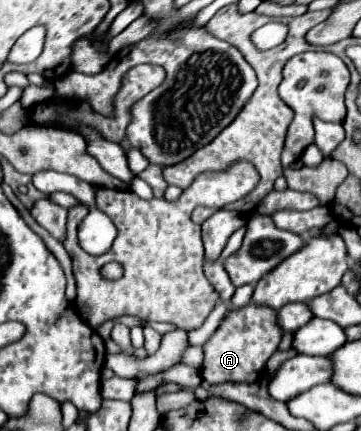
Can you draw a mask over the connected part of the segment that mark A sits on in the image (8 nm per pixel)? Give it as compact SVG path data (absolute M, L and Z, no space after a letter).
M253 301L245 307L229 309L219 329L203 345L201 377L211 385L223 381L257 381L265 369L267 359L277 351L277 345L281 341L281 329L275 325L275 315L275 309L257 305Z

